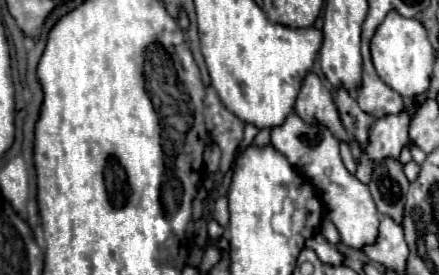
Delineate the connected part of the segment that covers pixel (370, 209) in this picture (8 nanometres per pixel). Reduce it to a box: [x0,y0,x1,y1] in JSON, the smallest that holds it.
[270,114,380,250]

